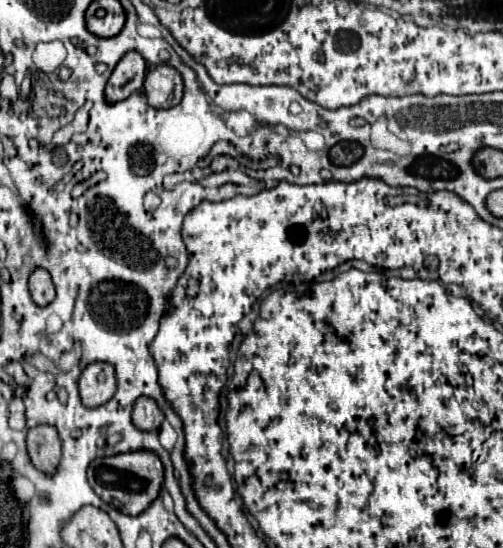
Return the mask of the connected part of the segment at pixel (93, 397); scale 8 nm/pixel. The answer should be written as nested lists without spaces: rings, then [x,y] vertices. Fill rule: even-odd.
[[[94,362],[86,366],[86,370],[80,376],[78,388],[80,388],[80,400],[84,406],[88,408],[102,406],[116,392],[114,368],[106,362]]]

